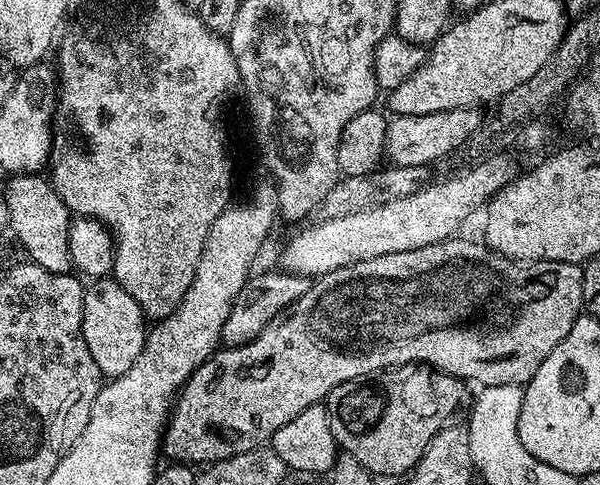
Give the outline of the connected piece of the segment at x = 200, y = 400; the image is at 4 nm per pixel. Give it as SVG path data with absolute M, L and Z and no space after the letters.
M454 235L447 241L431 243L427 247L415 247L411 251L399 251L391 255L379 255L375 259L351 263L347 267L339 267L335 271L316 278L310 284L309 290L279 315L275 315L275 319L271 319L271 323L267 323L267 327L263 327L263 331L259 331L259 335L255 335L251 343L218 348L212 357L208 357L186 379L171 406L163 434L164 456L169 456L168 460L173 463L188 463L193 467L201 467L206 463L222 461L224 457L234 457L243 451L264 446L272 442L275 431L279 431L279 427L291 423L291 419L295 419L299 411L307 411L307 407L322 404L335 387L348 381L368 378L386 369L396 369L398 365L424 363L433 366L439 373L449 373L469 383L477 381L478 386L519 385L524 387L528 385L535 371L539 371L539 363L543 363L543 359L547 359L547 355L551 355L551 351L555 351L559 343L563 343L567 331L571 331L577 318L582 316L583 268L575 261L530 261L528 263L513 261L510 257L494 253L480 240L477 241L464 241L461 235Z

